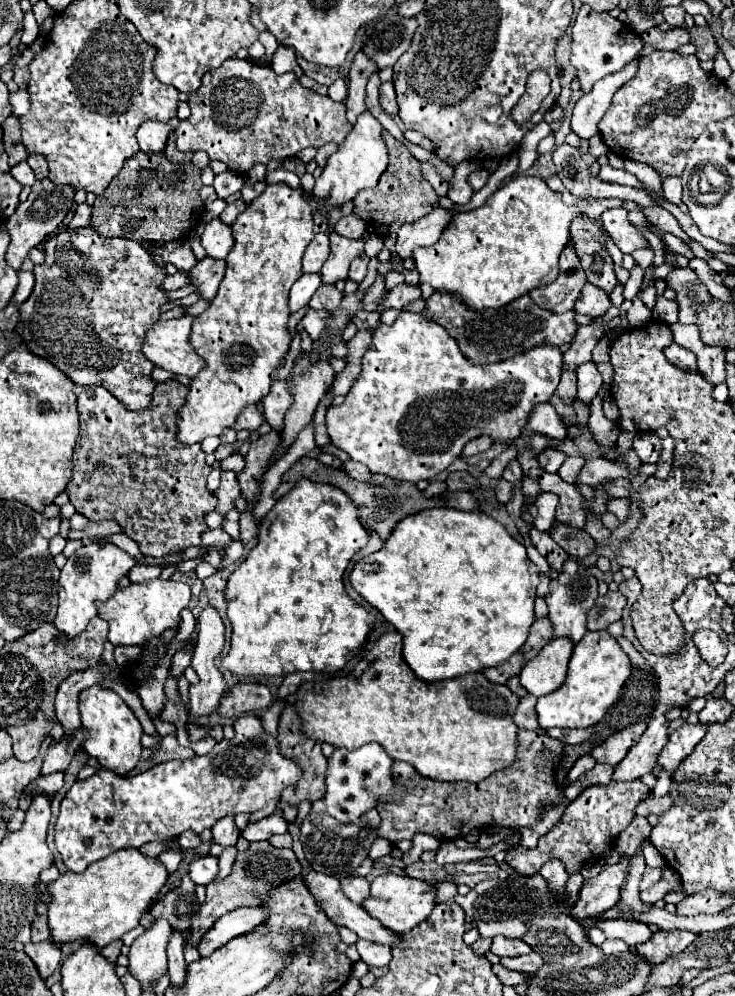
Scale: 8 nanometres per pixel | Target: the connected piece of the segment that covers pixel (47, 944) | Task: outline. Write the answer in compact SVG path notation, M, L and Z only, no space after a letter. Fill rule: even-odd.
M51 940L37 942L37 944L33 944L33 942L27 944L25 954L35 962L35 966L39 970L39 976L43 980L49 978L55 972L55 968L59 966L59 962L61 962L61 950Z

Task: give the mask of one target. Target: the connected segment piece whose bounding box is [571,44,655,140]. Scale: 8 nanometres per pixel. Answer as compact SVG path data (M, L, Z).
M651 44L643 46L643 52L639 52L639 56L635 56L635 60L631 60L631 64L627 64L627 68L613 72L605 78L601 78L593 90L589 94L583 94L581 100L575 104L573 114L571 114L571 126L573 132L577 132L583 140L589 140L597 134L597 124L603 118L603 114L607 112L607 108L611 106L611 96L627 82L635 76L637 72L637 64L643 56L649 56L655 48Z

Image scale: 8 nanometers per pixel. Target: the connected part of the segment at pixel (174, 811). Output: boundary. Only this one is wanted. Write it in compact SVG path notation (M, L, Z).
M241 716L235 720L235 738L215 744L215 748L205 756L195 756L191 760L169 760L153 766L137 776L117 776L111 770L97 770L87 780L77 780L65 794L61 810L57 816L55 846L63 856L65 866L71 872L83 872L91 862L97 862L121 848L141 848L147 842L165 842L169 838L179 838L185 830L201 834L205 828L213 828L217 820L229 814L253 814L261 810L271 798L277 798L285 786L297 784L301 778L301 768L297 762L281 756L277 738L267 734L257 716Z

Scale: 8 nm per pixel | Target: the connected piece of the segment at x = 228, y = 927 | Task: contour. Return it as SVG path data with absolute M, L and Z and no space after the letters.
M239 908L233 910L225 916L221 916L217 920L217 924L213 924L201 938L197 950L201 956L207 956L211 952L215 952L219 946L223 946L225 942L233 940L235 936L243 936L247 932L251 932L255 926L259 926L263 920L267 918L263 908Z

